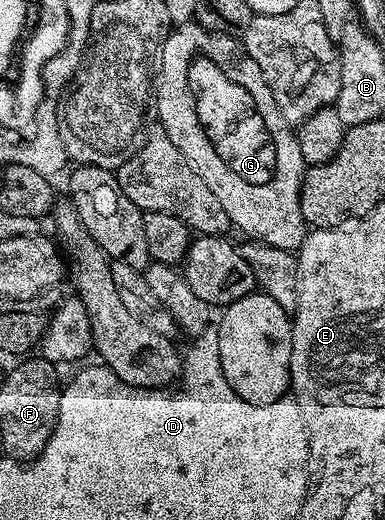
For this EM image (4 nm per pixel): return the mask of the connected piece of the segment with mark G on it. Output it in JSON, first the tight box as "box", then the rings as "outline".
{"box":[154,22,306,250],"outline":[[[180,22],[175,25],[165,35],[164,43],[160,45],[160,55],[158,57],[158,75],[154,80],[154,110],[160,114],[159,127],[168,135],[170,142],[178,146],[178,150],[188,160],[188,165],[210,186],[210,190],[222,202],[222,207],[226,209],[226,214],[232,219],[233,225],[245,232],[245,237],[261,244],[278,246],[289,250],[299,249],[306,235],[306,225],[302,216],[302,206],[300,205],[300,191],[304,181],[306,165],[302,158],[302,150],[298,150],[298,142],[293,129],[284,121],[278,106],[274,102],[274,94],[270,86],[264,80],[262,70],[254,58],[244,49],[243,43],[235,35],[227,32],[211,32],[195,22]]]}

